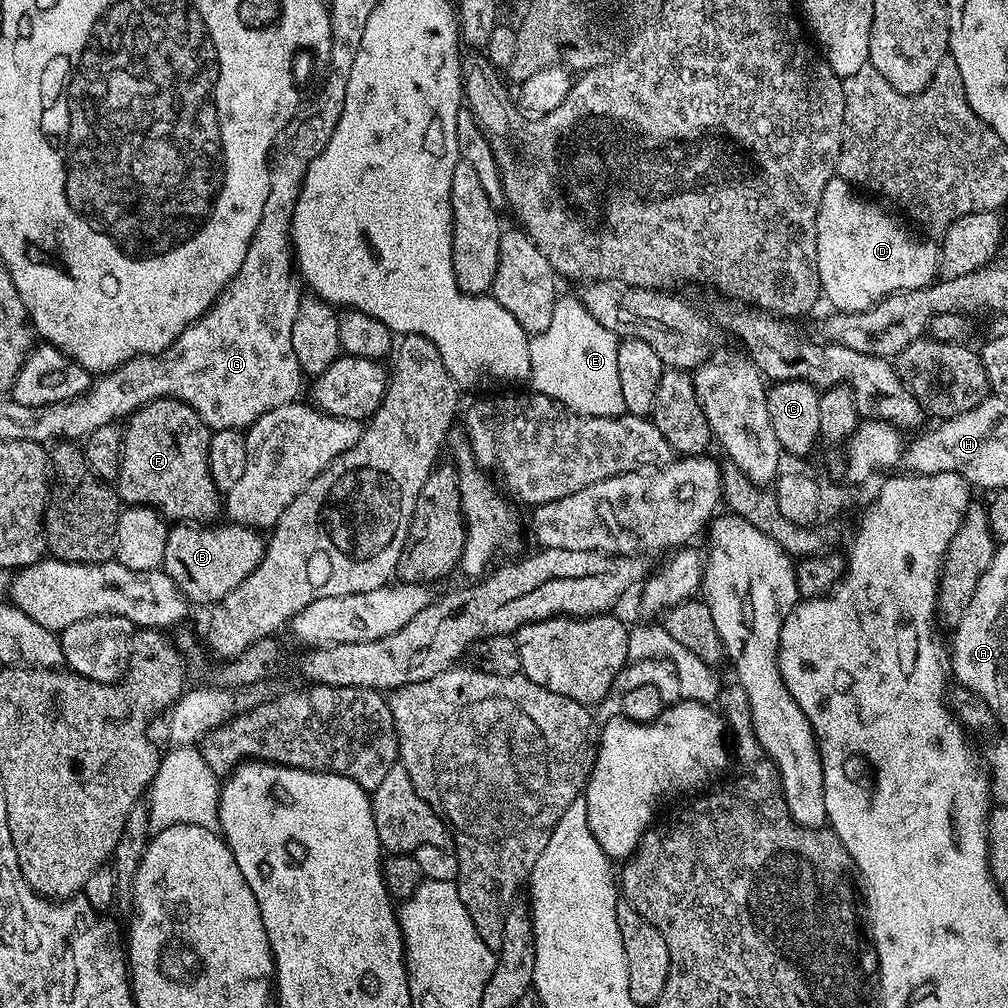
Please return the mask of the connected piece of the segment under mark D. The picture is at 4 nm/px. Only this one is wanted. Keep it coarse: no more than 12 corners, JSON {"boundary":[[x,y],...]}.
{"boundary":[[847,180],[816,215],[820,291],[838,312],[937,279],[912,236]]}

